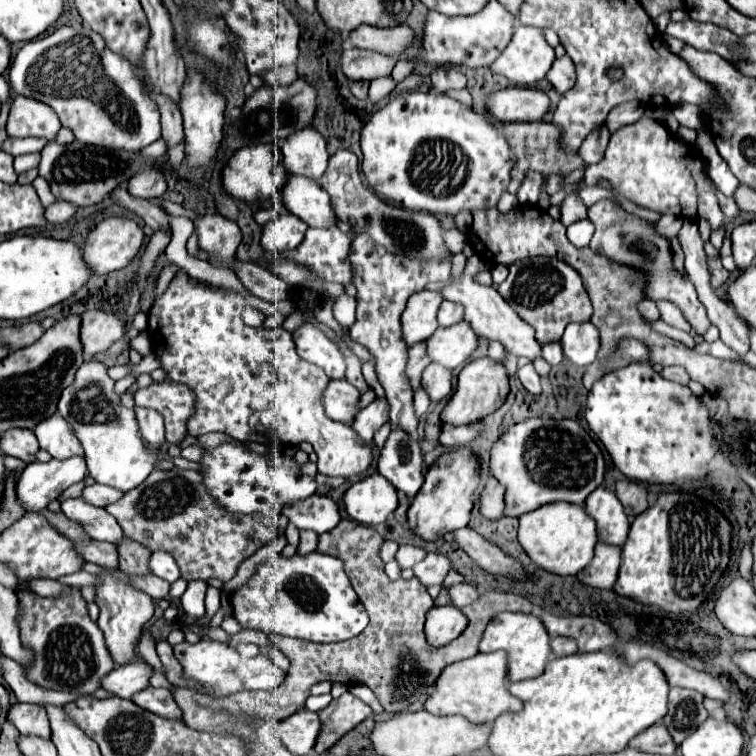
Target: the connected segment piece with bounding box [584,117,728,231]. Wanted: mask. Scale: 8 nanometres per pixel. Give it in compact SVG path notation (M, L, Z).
M642 117L634 125L626 125L626 129L620 129L610 137L602 161L586 169L584 181L586 185L594 185L600 177L608 179L618 193L640 207L674 213L682 219L706 219L712 231L726 227L728 223L700 151L690 143L682 143L656 119Z

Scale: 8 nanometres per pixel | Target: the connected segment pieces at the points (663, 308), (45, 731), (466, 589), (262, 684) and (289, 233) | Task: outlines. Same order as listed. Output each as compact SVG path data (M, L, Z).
M658 301L658 309L660 309L660 319L676 329L682 329L682 331L690 331L690 323L686 321L686 317L682 315L682 311L670 303L670 301Z
M16 703L10 709L10 717L20 733L24 735L36 735L42 739L50 739L50 727L46 721L46 711L42 705L30 705L30 703Z
M460 583L460 585L452 585L450 589L450 597L452 597L452 603L456 607L466 607L470 603L474 603L478 597L480 597L480 589L468 585L468 583Z
M256 655L254 659L248 659L238 667L236 673L242 677L244 689L266 689L266 691L276 689L286 675L264 655Z
M280 213L276 219L264 225L262 245L272 253L284 253L302 243L306 229L308 225L300 217L292 213Z

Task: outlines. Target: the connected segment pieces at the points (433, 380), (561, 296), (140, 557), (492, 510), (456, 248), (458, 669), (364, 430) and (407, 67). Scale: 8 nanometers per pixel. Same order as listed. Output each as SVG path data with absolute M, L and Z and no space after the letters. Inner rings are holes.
M430 363L428 369L422 373L422 387L426 389L430 401L440 403L442 399L452 395L452 375L448 369Z
M524 257L514 261L504 283L498 285L498 293L510 307L536 331L540 345L560 341L564 329L572 321L590 321L592 303L584 289L580 273L558 257Z
M124 539L122 545L118 545L118 555L120 555L120 561L118 561L118 569L130 577L136 577L136 575L150 575L150 567L148 567L148 561L150 561L150 551L142 545L136 545L136 541L130 541L130 539Z
M490 477L482 495L480 495L480 513L486 519L500 519L504 517L504 487Z
M456 228L446 230L443 237L453 254L462 252L468 244L467 236Z
M478 653L448 665L438 677L436 693L428 697L424 707L434 715L462 715L474 723L494 721L504 711L520 711L522 701L508 691L508 653Z
M374 399L366 409L362 409L352 423L352 429L364 443L372 443L372 435L388 421L390 407L386 405L386 399Z
M402 61L402 63L396 63L396 67L394 67L394 71L392 71L392 77L394 77L396 81L402 81L402 79L408 77L412 71L414 71L414 63Z

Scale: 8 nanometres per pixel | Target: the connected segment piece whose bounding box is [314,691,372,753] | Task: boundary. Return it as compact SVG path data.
M344 693L338 699L334 699L326 709L318 711L322 717L322 733L318 735L316 753L328 751L342 735L352 731L358 723L362 723L366 717L372 715L372 709L356 699L352 693Z

